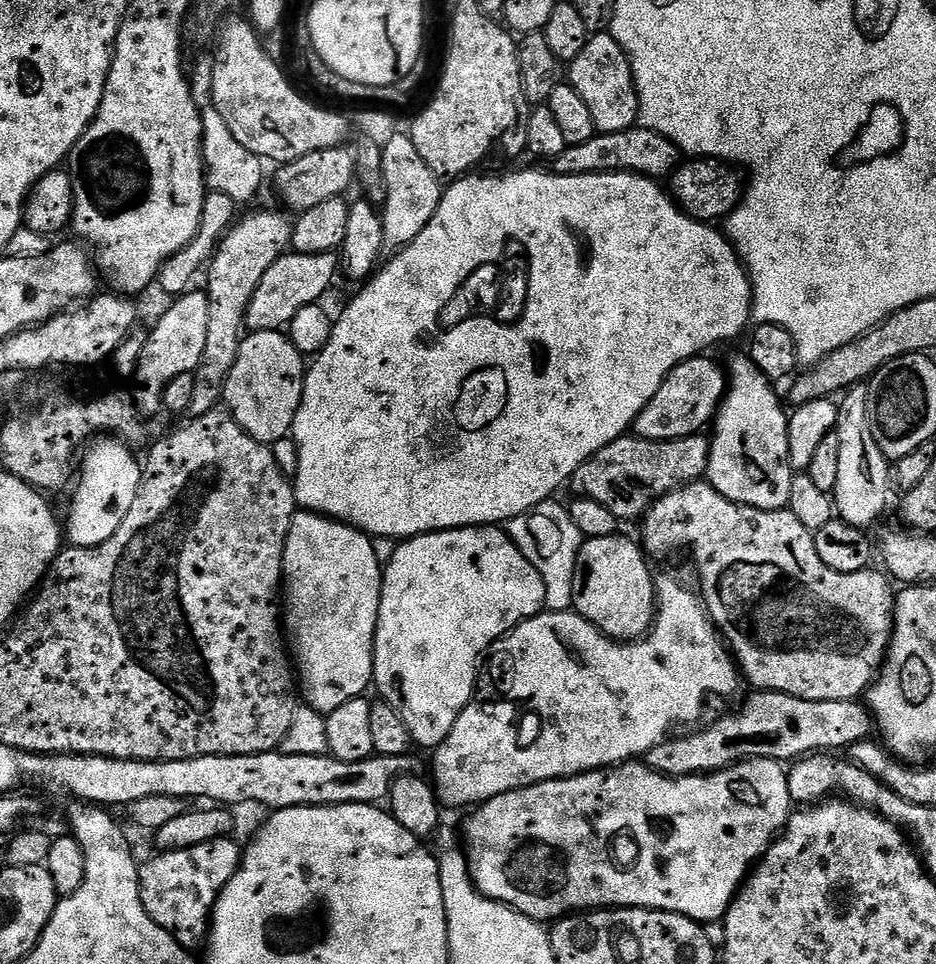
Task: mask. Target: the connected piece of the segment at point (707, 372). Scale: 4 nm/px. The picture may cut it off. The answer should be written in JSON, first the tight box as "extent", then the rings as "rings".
{"extent":[634,355,730,442],"rings":[[[707,355],[692,356],[679,364],[658,386],[658,394],[646,402],[646,410],[638,414],[634,425],[635,435],[644,440],[666,442],[687,436],[695,436],[705,431],[704,427],[715,421],[720,404],[730,387],[725,369],[720,368]]]}

